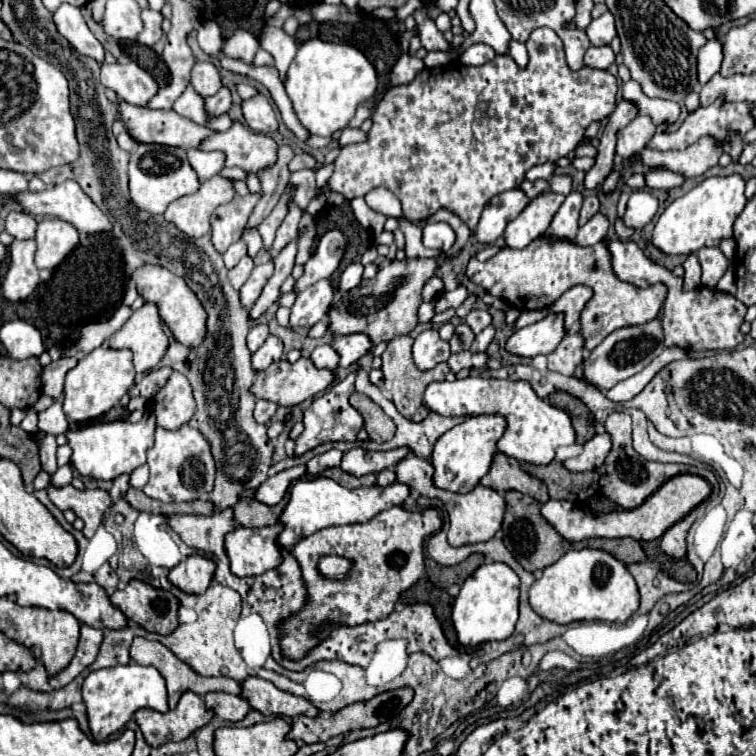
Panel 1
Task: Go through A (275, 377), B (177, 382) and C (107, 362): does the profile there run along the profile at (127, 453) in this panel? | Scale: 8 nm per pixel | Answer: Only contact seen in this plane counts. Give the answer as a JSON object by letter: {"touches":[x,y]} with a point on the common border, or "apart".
{"A":"apart","B":{"touches":[154,416]},"C":{"touches":[88,421]}}

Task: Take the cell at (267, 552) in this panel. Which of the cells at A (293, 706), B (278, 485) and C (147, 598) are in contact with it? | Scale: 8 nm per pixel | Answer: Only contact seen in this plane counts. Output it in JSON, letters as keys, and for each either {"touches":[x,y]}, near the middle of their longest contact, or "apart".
{"A":"apart","B":"apart","C":"apart"}

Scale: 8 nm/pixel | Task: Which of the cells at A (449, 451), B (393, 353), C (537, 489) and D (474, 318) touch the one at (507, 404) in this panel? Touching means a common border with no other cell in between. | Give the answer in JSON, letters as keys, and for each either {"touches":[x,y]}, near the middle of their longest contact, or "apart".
{"A":{"touches":[496,414]},"B":{"touches":[424,393]},"C":{"touches":[510,456]},"D":"apart"}

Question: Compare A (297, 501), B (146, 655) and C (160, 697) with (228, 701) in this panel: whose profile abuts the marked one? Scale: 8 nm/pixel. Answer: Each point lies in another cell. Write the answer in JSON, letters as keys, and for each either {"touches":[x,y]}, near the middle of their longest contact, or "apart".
{"A":"apart","B":{"touches":[222,692]},"C":"apart"}

